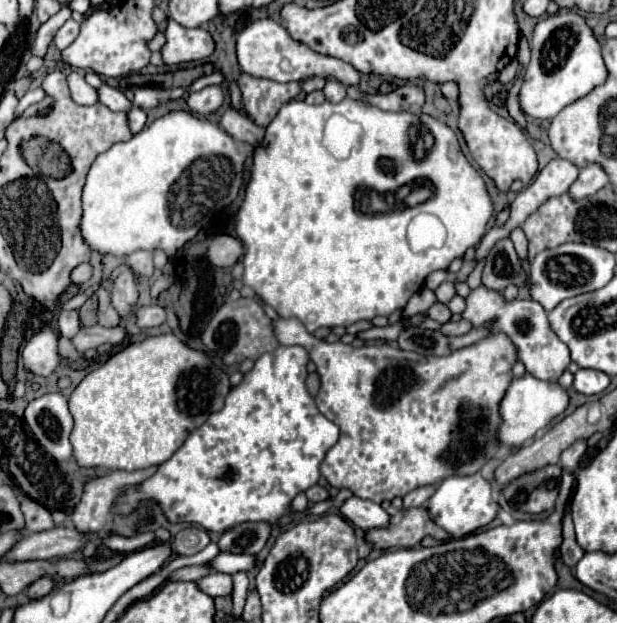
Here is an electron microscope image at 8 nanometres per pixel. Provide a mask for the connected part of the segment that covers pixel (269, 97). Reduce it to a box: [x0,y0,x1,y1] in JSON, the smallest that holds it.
[237,73,301,127]

